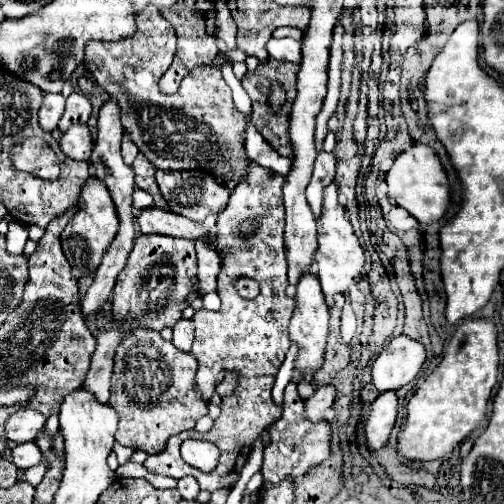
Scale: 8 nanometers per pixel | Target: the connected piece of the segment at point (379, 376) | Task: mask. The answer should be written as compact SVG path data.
M408 336L392 338L372 364L372 384L378 392L398 390L412 382L426 360L424 346Z

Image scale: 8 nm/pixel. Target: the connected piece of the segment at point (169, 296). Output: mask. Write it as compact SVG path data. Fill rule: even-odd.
M142 234L136 238L134 248L128 256L126 268L120 272L114 296L112 296L112 308L114 316L120 320L128 320L132 324L142 324L144 328L154 328L160 332L166 324L174 326L182 318L182 310L190 304L192 296L198 290L198 278L196 278L196 250L194 242L182 240L182 238L170 238L170 236L158 236L158 234ZM158 266L170 266L174 270L172 284L168 290L158 288L154 278L150 276L150 270Z

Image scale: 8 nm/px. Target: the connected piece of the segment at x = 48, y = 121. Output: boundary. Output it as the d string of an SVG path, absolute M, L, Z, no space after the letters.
M46 94L44 102L40 106L40 124L46 132L54 130L58 126L58 120L62 118L64 112L64 96L62 94Z

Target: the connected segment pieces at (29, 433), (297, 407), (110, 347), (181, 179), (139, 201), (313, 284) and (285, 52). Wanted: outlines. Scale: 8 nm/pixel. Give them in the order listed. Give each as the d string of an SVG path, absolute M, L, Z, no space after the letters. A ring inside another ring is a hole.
M20 408L6 420L6 438L14 444L32 442L38 432L42 432L46 424L46 416L42 416L36 410Z
M290 382L284 390L284 414L278 422L270 426L270 446L264 450L264 464L262 464L262 476L264 482L278 484L284 478L296 480L298 476L306 474L308 468L318 466L330 456L330 424L328 422L308 422L302 416L304 410L297 385Z
M112 328L100 332L98 338L98 346L92 354L92 362L90 362L90 370L86 374L84 380L84 388L94 394L94 398L100 404L106 404L110 398L110 376L112 376L112 364L114 364L114 352L116 352L116 344L118 340L122 340L124 332L118 332Z
M156 172L158 188L168 204L168 210L180 216L186 216L194 222L202 222L208 214L218 214L226 208L230 190L222 184L218 184L212 176L206 176L204 172Z
M136 190L136 192L134 192L134 206L136 206L138 210L146 210L146 208L154 206L154 202L152 202L152 196L150 196L148 192Z
M310 270L302 272L300 282L296 284L296 308L290 320L290 340L296 342L298 346L298 356L296 356L296 374L306 374L306 372L318 372L322 362L324 362L324 346L328 338L328 306L324 302L324 294L318 284L318 276Z
M272 38L272 40L268 42L268 56L274 58L274 60L300 64L300 58L302 58L300 42L292 40L292 38L282 38L282 40Z

